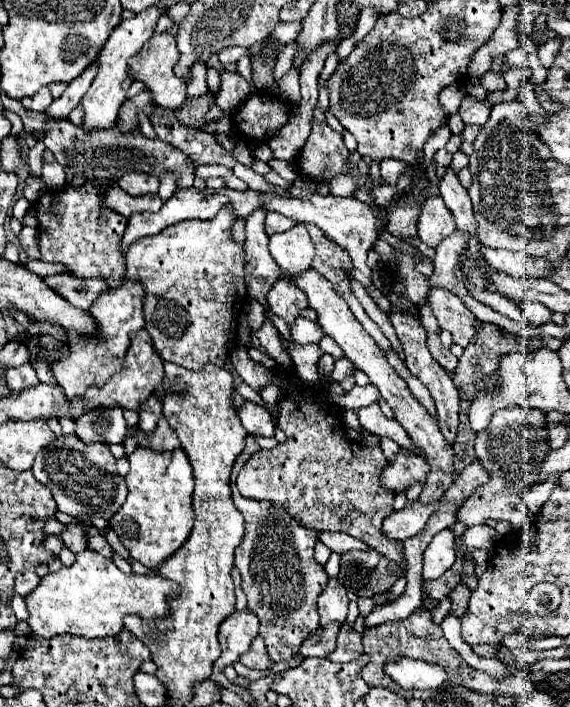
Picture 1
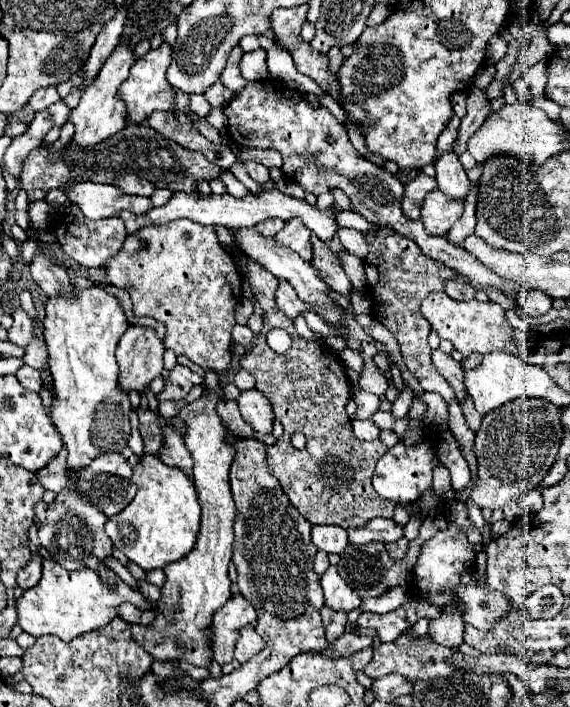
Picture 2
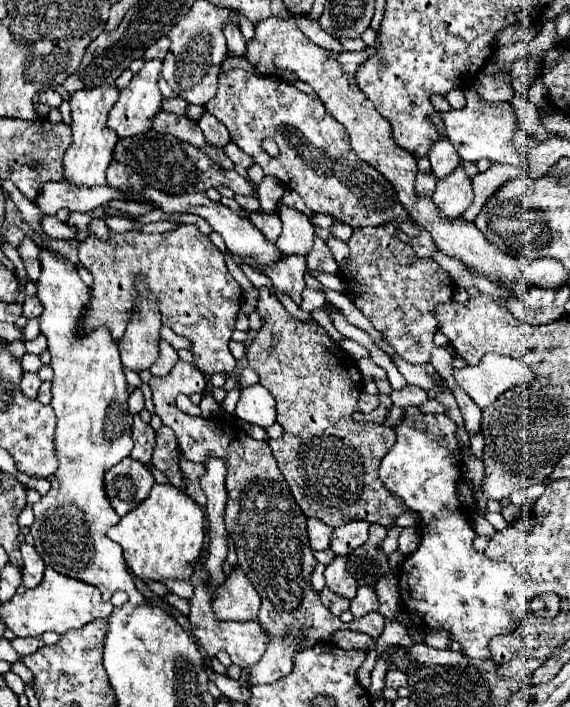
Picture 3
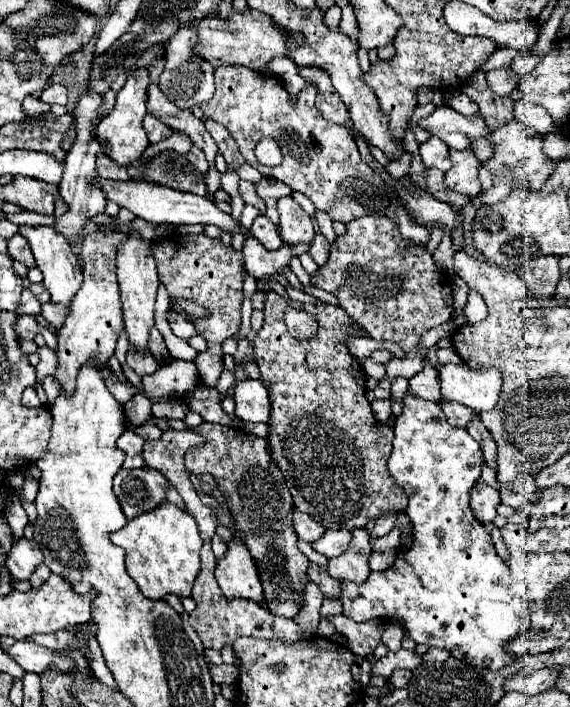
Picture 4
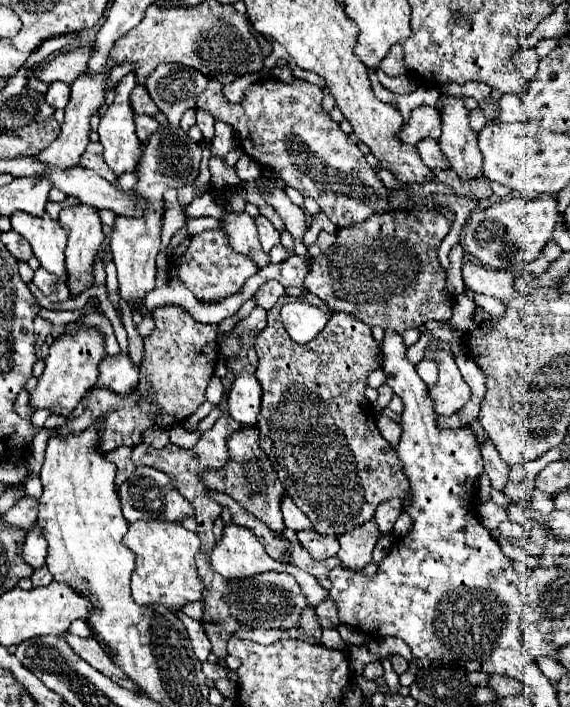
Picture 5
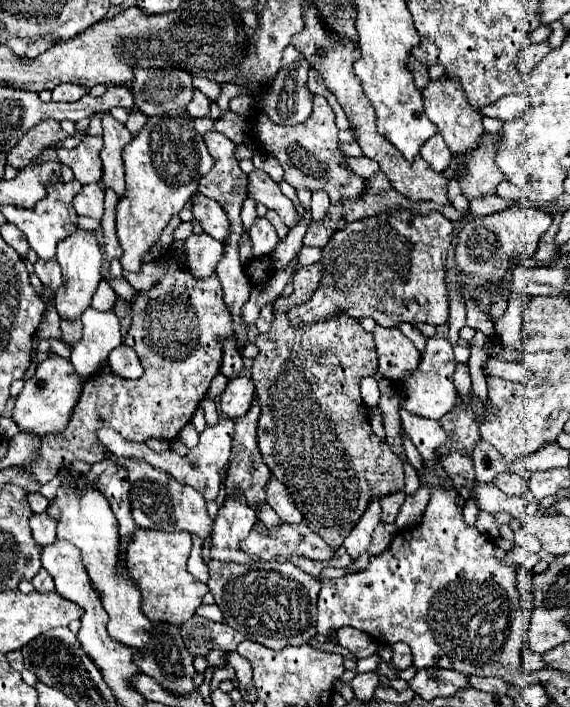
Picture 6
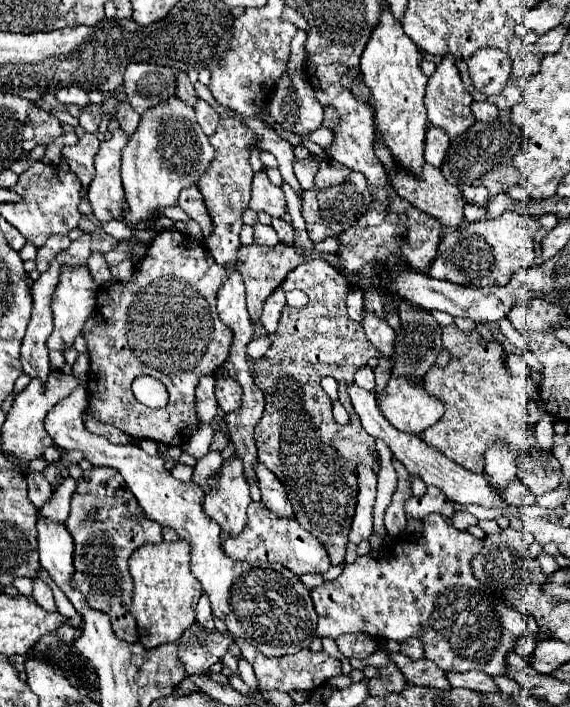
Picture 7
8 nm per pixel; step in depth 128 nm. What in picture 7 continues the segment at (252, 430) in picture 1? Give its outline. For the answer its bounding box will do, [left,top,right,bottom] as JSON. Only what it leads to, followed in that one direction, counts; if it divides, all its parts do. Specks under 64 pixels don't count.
[214,376,242,412]

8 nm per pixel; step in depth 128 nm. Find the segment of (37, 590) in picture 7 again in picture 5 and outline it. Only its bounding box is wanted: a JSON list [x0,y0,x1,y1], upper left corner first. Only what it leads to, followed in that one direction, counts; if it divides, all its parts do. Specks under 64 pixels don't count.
[32,566,54,586]

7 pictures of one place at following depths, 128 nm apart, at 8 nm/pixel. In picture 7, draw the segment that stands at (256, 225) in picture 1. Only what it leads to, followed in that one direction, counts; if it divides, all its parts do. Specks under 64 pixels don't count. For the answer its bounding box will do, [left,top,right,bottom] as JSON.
[254,260,380,566]

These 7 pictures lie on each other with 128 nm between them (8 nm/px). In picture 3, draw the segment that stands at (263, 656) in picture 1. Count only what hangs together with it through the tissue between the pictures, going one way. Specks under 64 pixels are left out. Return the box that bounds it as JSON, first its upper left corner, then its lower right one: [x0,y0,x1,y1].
[190,582,268,668]

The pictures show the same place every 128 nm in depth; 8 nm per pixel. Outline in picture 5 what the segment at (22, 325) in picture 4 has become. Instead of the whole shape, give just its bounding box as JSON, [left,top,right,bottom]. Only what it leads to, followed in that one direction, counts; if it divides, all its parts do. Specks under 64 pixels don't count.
[34,318,52,346]

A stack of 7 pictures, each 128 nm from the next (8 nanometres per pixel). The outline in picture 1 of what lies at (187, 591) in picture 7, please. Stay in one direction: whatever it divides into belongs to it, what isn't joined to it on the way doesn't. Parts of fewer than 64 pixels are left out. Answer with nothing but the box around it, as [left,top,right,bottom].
[110,448,194,570]

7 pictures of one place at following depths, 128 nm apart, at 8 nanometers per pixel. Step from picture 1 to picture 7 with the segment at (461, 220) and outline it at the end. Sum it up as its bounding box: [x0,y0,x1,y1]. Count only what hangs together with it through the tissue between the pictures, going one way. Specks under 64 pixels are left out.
[424,124,450,168]

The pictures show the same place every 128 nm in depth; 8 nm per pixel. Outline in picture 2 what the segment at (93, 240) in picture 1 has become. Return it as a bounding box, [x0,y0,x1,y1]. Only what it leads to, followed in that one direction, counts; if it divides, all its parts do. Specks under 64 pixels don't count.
[54,208,126,268]

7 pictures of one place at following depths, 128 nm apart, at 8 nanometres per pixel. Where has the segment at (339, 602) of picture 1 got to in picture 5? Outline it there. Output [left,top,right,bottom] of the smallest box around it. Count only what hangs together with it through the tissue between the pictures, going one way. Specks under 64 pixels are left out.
[338,518,380,568]

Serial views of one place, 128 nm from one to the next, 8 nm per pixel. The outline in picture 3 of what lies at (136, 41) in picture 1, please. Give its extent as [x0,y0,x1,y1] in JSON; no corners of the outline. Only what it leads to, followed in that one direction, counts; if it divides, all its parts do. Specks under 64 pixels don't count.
[64,86,118,186]

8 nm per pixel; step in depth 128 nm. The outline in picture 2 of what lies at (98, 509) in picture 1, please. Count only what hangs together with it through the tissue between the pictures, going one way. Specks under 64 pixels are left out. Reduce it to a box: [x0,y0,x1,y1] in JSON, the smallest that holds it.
[38,452,138,516]

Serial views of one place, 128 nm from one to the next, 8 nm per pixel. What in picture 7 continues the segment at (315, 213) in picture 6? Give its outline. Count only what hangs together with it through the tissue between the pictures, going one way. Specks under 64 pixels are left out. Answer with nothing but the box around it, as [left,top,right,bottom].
[316,160,352,188]

